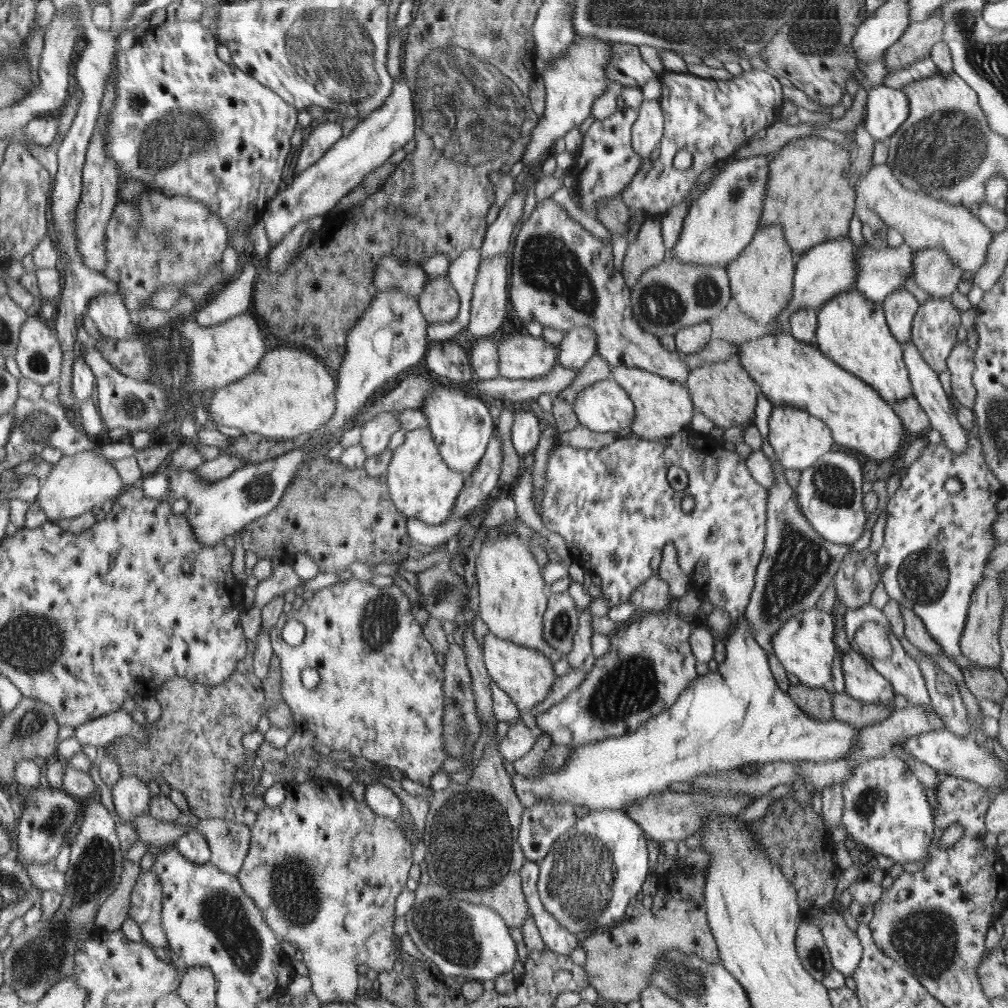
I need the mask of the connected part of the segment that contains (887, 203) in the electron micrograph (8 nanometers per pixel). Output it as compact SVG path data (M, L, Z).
M887 164L873 165L868 174L856 175L854 180L854 191L866 200L867 207L877 212L878 216L887 224L895 228L904 238L904 243L916 249L938 248L943 249L948 254L949 260L960 268L960 271L976 274L984 266L988 256L988 246L992 243L993 232L982 223L976 211L968 207L952 204L933 196L908 190L892 174L892 170Z

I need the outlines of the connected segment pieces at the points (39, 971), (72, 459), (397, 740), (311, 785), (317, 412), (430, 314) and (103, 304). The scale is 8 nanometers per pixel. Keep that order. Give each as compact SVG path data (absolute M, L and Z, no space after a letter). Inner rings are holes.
M92 797L87 800L85 809L87 812L84 814L80 832L76 834L70 844L70 866L68 871L64 873L64 876L66 876L66 893L64 893L60 907L54 911L52 919L45 922L41 918L32 926L26 925L18 937L12 938L8 949L2 952L3 962L6 964L5 984L14 990L22 1004L30 1003L34 1006L41 1000L42 996L48 993L50 988L58 985L58 982L74 973L75 955L80 942L78 936L81 932L86 931L86 928L97 916L100 906L118 888L118 884L122 880L120 876L122 876L122 870L124 870L125 852L120 847L112 816L107 812L100 797Z
M100 443L94 446L94 450L86 450L86 452L78 452L72 456L63 456L63 458L53 466L50 476L44 480L44 484L40 486L35 502L44 511L46 518L50 523L58 523L63 519L75 519L85 513L92 513L96 506L102 507L107 500L117 499L124 491L124 484L120 480L120 476L113 468L113 461L103 457L98 457L96 447L100 449Z
M355 579L346 584L337 582L315 590L310 604L304 604L300 610L286 610L281 614L269 637L273 653L280 658L282 700L291 708L297 728L312 732L332 751L349 752L378 766L396 768L406 778L430 787L430 778L440 772L448 756L442 735L444 672L423 628L410 614L408 596L404 592L382 592L376 600L376 592L370 592L384 589ZM291 617L305 628L302 643L294 647L282 639L282 627ZM306 666L316 668L320 676L319 684L312 689L302 684L301 672Z
M326 781L289 782L285 787L285 800L280 806L269 807L266 805L256 815L256 821L251 827L252 841L250 852L244 861L243 868L237 874L239 882L248 895L251 895L256 906L263 911L263 916L268 922L274 934L280 941L286 941L300 951L304 957L304 964L308 969L308 977L312 981L311 992L316 995L321 1005L338 1003L354 1004L356 996L356 964L367 964L368 969L380 973L381 971L392 970L394 960L394 950L392 950L392 918L394 918L394 902L398 894L406 886L408 872L412 866L412 850L410 850L410 840L404 834L404 826L394 822L392 818L380 816L373 811L365 802L357 802L348 789L344 789L336 784L329 784Z
M280 346L264 354L252 373L215 390L208 404L209 418L216 424L239 428L246 434L262 434L271 439L284 439L292 443L301 441L308 434L322 429L331 420L336 410L335 394L338 391L330 372L302 347Z
M449 275L426 277L424 289L420 293L419 309L428 322L446 323L459 314L459 293L450 282Z
M100 294L90 300L86 313L103 337L132 340L136 334L137 321L118 294Z

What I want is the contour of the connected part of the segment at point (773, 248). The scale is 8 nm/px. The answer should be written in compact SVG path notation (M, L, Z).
M782 226L759 227L751 244L725 270L729 276L731 297L736 300L740 309L758 323L776 326L776 319L782 315L788 307L788 301L792 299L795 276L792 249L786 243Z

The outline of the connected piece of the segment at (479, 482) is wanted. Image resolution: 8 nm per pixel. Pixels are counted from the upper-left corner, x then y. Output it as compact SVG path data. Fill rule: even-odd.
M496 438L488 445L482 461L476 466L474 473L464 482L463 490L455 501L452 519L464 519L478 506L484 505L492 491L497 487L502 463L502 440Z

